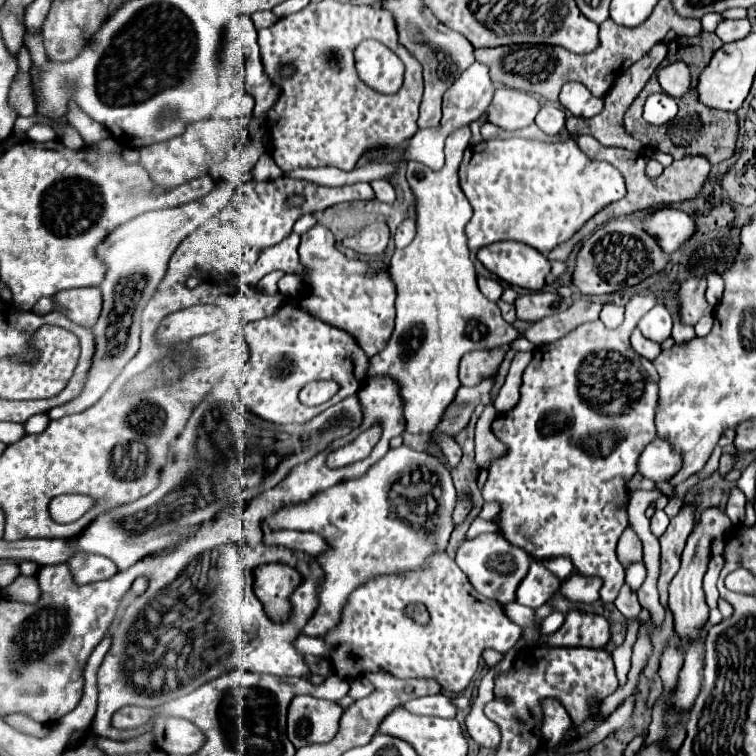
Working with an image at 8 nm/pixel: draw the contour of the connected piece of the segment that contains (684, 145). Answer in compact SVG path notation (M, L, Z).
M653 75L649 79L645 89L639 93L639 97L627 109L625 129L631 137L641 141L645 147L673 155L673 159L681 159L687 155L703 155L705 159L709 159L711 165L717 165L733 155L735 141L737 141L737 115L735 113L725 113L725 111L717 111L717 109L709 109L705 105L699 105L699 101L695 97L695 89L691 89L685 97L677 99L679 115L675 117L675 125L657 127L657 125L651 125L643 119L643 101L655 91L661 91L661 87L657 83L657 75Z

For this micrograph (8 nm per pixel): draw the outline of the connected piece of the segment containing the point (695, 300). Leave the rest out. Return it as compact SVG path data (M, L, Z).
M689 279L681 285L679 291L679 303L681 303L681 321L695 325L703 315L711 311L711 305L705 299L707 279Z

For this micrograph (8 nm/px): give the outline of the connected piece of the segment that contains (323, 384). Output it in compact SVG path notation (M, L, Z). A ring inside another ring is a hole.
M333 380L315 381L307 384L299 393L299 400L307 406L322 404L339 391L339 383Z

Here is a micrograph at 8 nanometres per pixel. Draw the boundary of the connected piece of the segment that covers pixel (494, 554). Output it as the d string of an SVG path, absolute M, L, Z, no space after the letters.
M483 533L475 539L465 539L455 557L455 563L467 575L471 585L481 595L497 599L503 605L515 601L517 587L521 579L527 575L529 561L531 557L527 555L527 551L519 551L519 547L511 547L511 543L507 543L507 539L503 539L503 535L499 533Z

